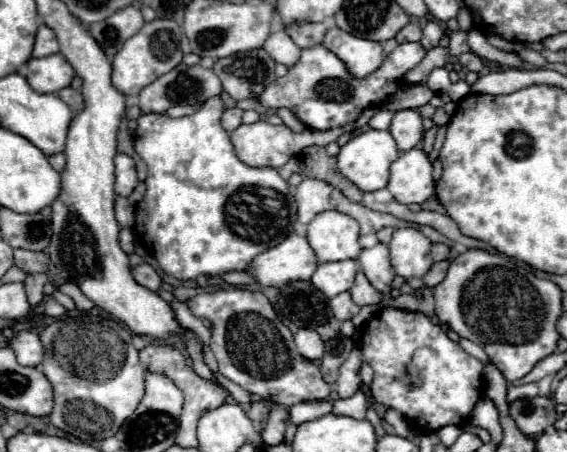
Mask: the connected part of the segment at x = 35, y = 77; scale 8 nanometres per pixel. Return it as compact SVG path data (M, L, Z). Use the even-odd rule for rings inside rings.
M61 53L41 59L29 59L23 73L37 93L57 93L59 89L69 87L75 77L73 67Z

